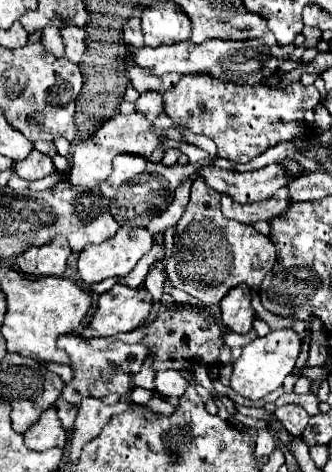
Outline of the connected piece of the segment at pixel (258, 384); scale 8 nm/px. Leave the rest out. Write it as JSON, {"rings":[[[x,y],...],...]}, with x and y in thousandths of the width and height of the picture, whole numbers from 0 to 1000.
{"rings":[[[843,697],[843,701],[813,701],[801,714],[765,718],[753,731],[729,739],[729,752],[711,761],[699,773],[699,799],[693,799],[693,820],[747,845],[789,845],[795,837],[819,833],[825,824],[849,820],[849,807],[867,799],[867,790],[886,782],[892,761],[904,752],[904,710],[886,697]]]}

